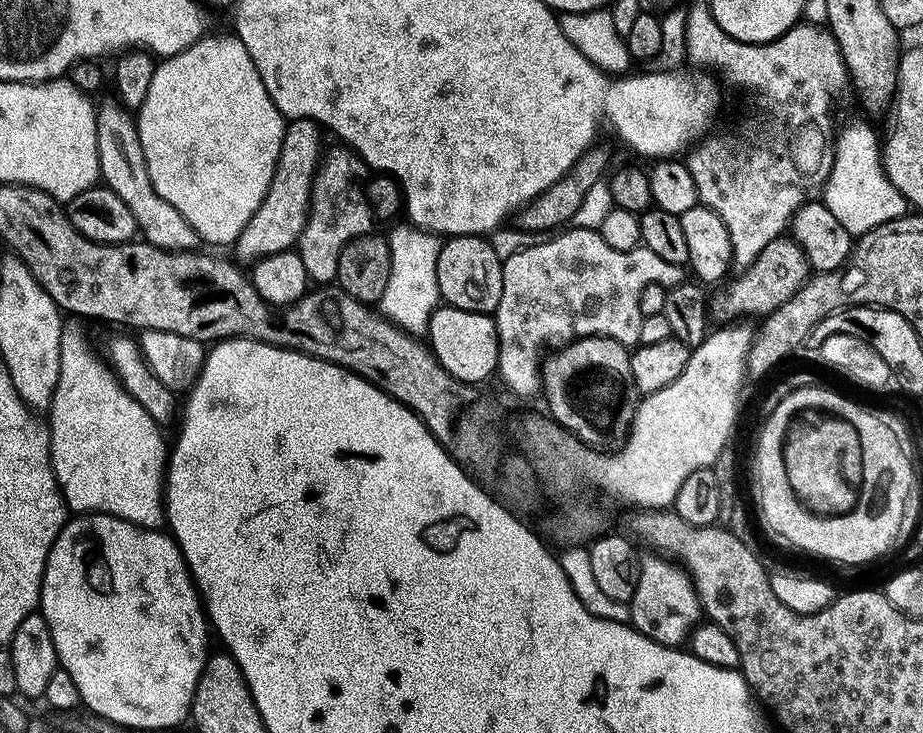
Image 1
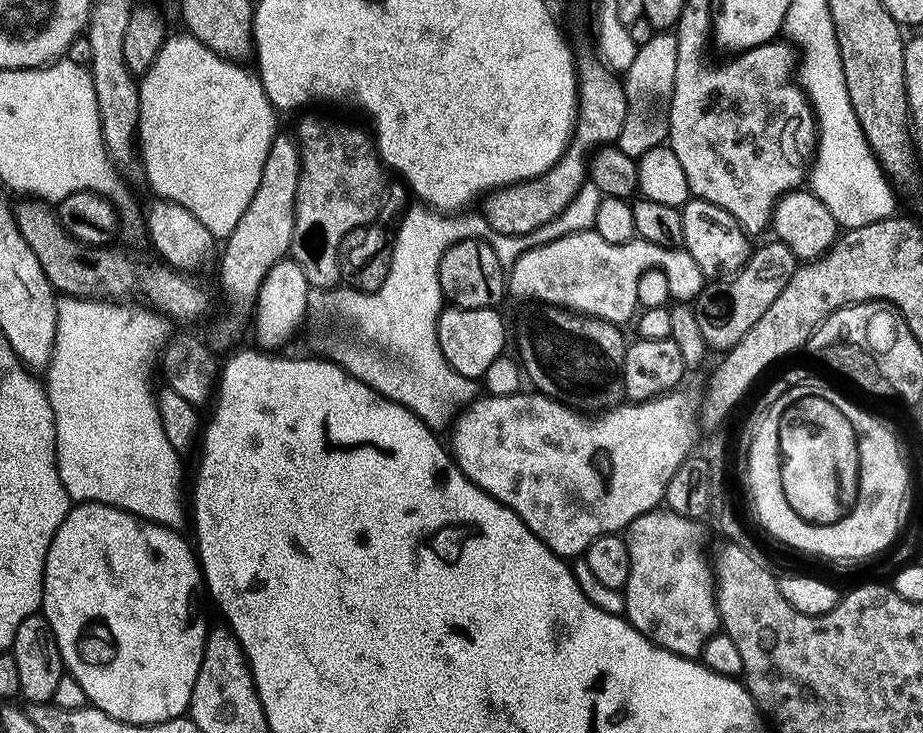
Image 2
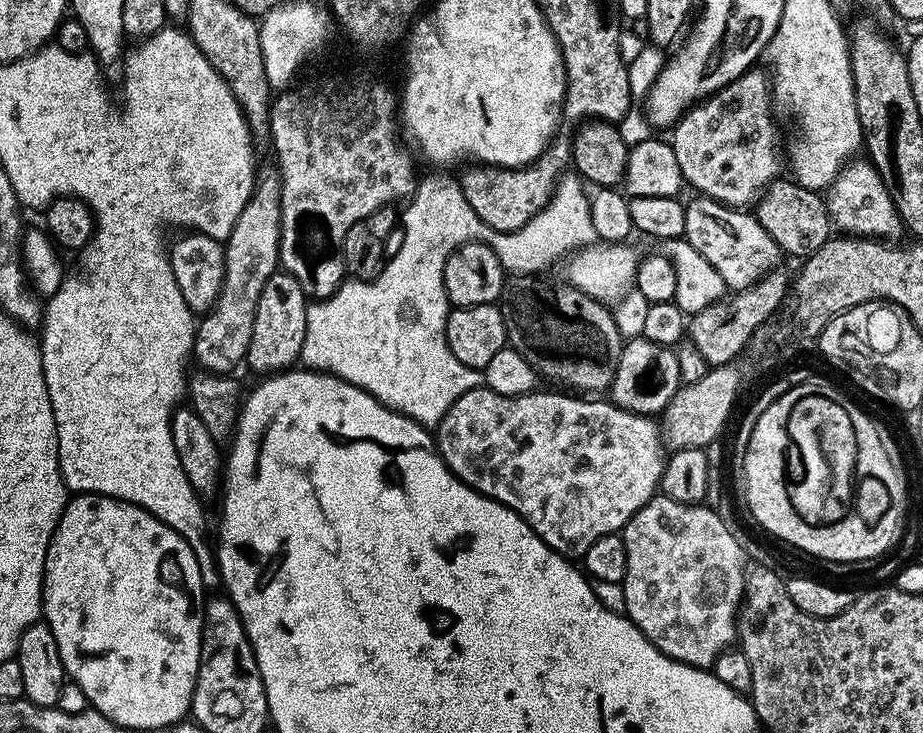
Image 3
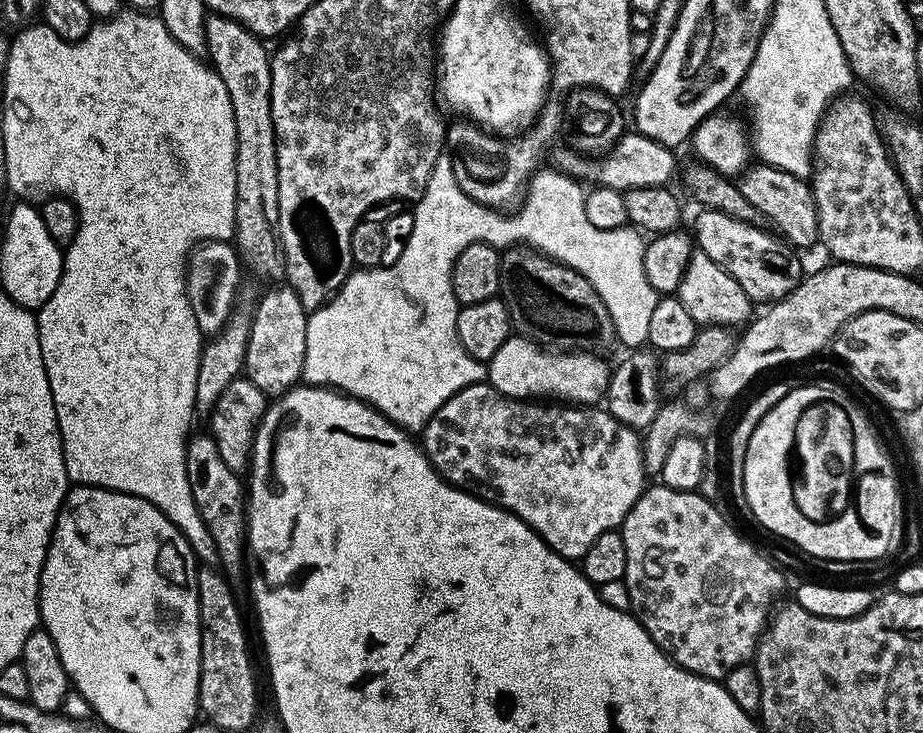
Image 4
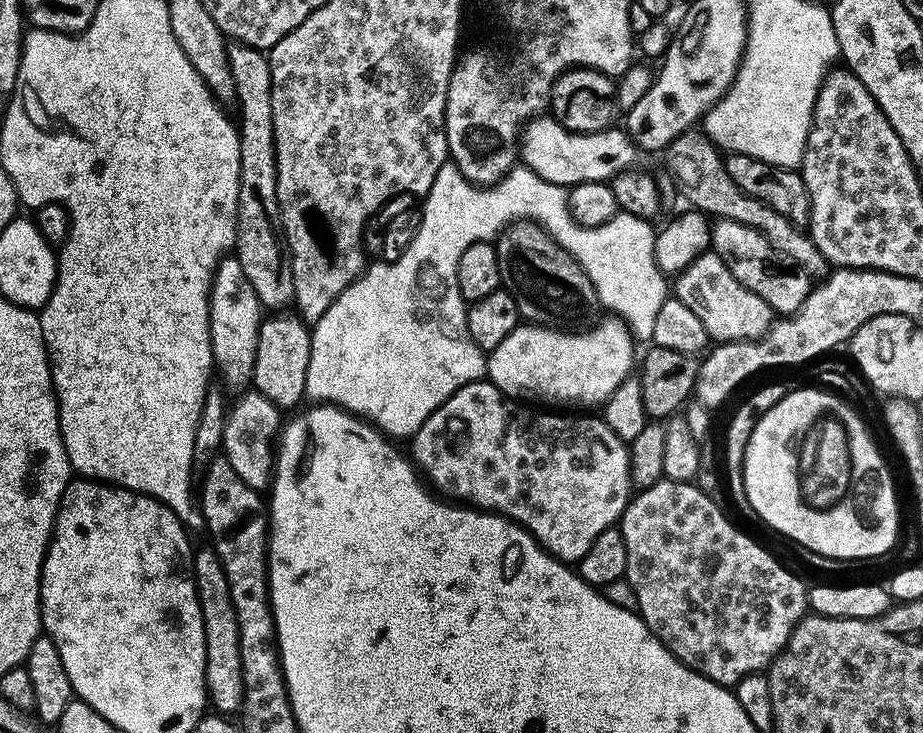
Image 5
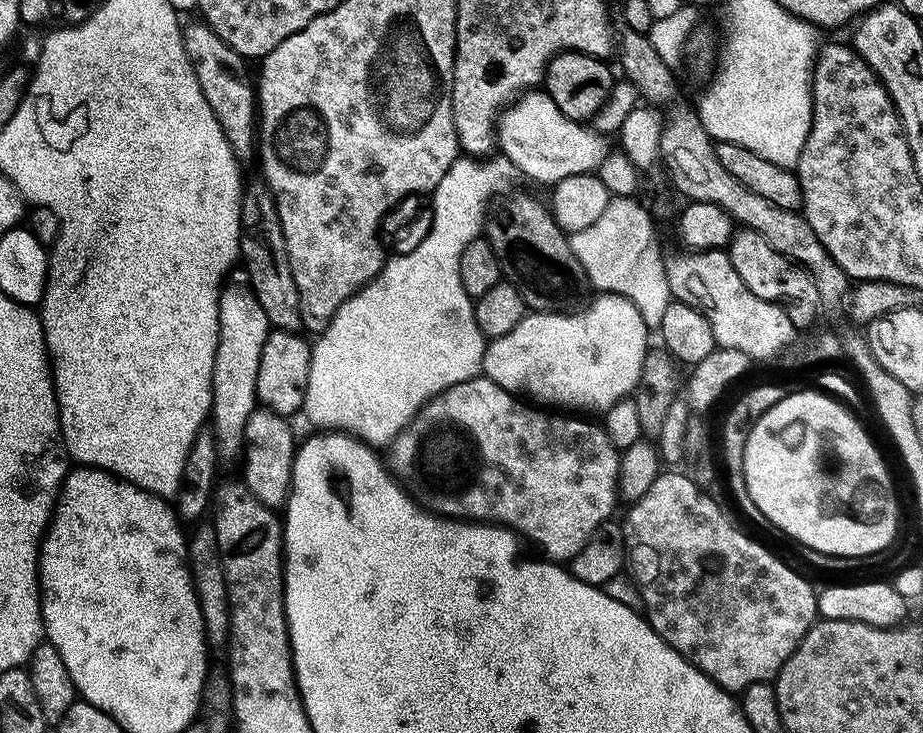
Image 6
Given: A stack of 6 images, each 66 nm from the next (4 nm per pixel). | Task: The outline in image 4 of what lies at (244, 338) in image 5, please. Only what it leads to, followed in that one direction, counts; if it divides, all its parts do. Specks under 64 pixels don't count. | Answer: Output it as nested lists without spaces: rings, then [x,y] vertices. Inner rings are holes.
[[[206,240],[192,249],[186,269],[186,298],[194,310],[201,333],[222,331],[231,316],[240,292],[242,261],[235,247],[227,241]]]

